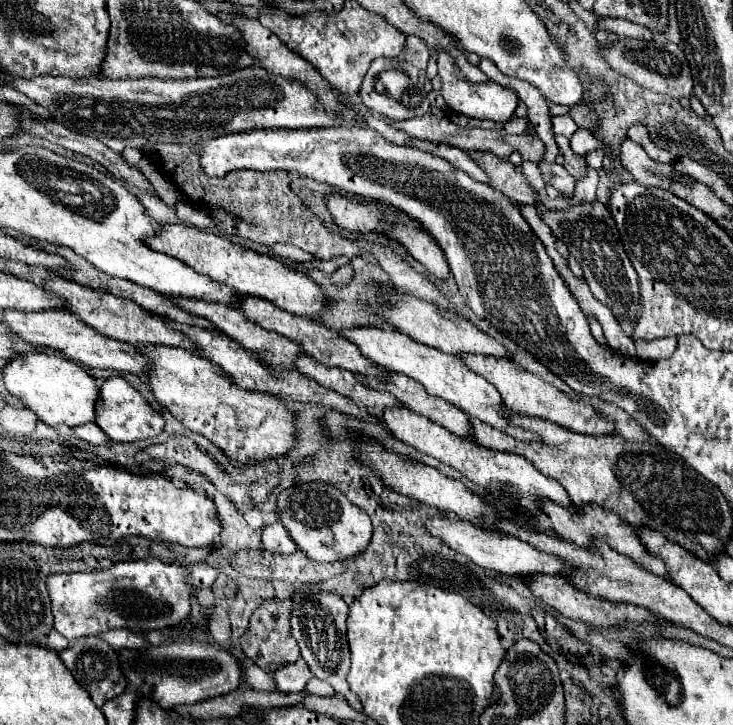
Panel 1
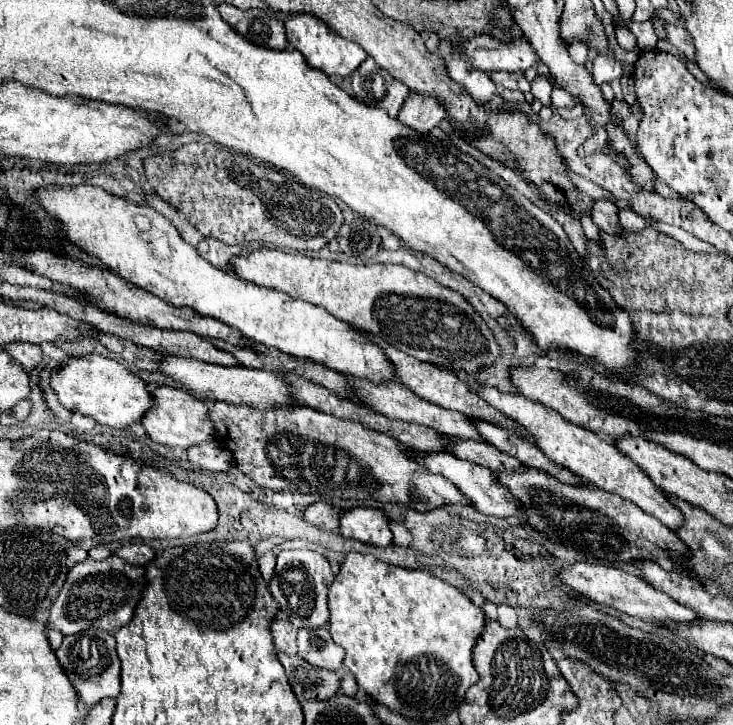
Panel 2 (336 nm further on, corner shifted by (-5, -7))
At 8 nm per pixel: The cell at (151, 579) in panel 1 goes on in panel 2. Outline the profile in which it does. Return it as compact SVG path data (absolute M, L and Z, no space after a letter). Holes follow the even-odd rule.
M110 555L104 561L86 559L82 563L76 563L68 573L62 591L50 607L48 627L60 631L62 635L72 635L86 629L104 629L114 633L118 631L118 627L130 623L134 607L142 597L142 589L144 567L134 567L124 559L118 559L116 555Z

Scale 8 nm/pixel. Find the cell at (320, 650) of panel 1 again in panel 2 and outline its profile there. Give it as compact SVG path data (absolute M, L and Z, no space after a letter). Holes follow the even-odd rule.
M280 551L276 557L274 577L270 579L270 593L278 601L280 611L288 615L294 629L300 627L324 627L328 623L328 587L334 581L334 573L324 555L316 551Z

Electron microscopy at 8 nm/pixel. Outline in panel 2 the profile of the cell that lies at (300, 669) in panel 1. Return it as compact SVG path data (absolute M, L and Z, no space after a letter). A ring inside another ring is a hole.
M326 627L298 631L298 655L316 667L338 671L342 667L344 649L338 647Z

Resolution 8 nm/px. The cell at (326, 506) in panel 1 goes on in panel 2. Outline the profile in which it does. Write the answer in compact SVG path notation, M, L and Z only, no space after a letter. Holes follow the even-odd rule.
M356 507L342 513L340 535L378 547L392 545L392 531L388 515L378 507Z

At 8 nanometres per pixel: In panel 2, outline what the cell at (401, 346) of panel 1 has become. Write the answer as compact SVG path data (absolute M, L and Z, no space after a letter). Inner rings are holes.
M480 385L476 387L476 391L492 407L498 407L498 411L518 421L520 425L524 425L532 433L534 443L542 447L542 451L546 451L546 455L550 455L550 459L554 459L562 467L574 471L576 475L582 475L582 479L590 481L596 487L602 487L604 491L614 491L622 495L624 499L634 501L642 511L660 519L670 531L678 531L682 527L682 521L684 521L682 511L674 507L668 501L668 495L656 483L652 483L646 471L640 465L636 465L630 457L620 453L612 441L598 437L592 431L586 431L584 427L578 427L562 419L562 415L558 415L556 411L546 411L546 407L540 407L540 403L526 399L524 395L506 395L506 393L494 391L492 387L480 387Z

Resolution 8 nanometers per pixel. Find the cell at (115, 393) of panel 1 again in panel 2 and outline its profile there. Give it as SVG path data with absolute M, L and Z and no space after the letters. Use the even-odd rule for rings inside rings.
M166 385L154 389L154 399L156 399L156 407L150 409L150 413L142 419L142 425L146 427L146 433L152 441L172 449L188 449L192 445L200 445L204 441L216 439L214 423L210 421L210 409L204 401L196 399L188 391L166 387Z

